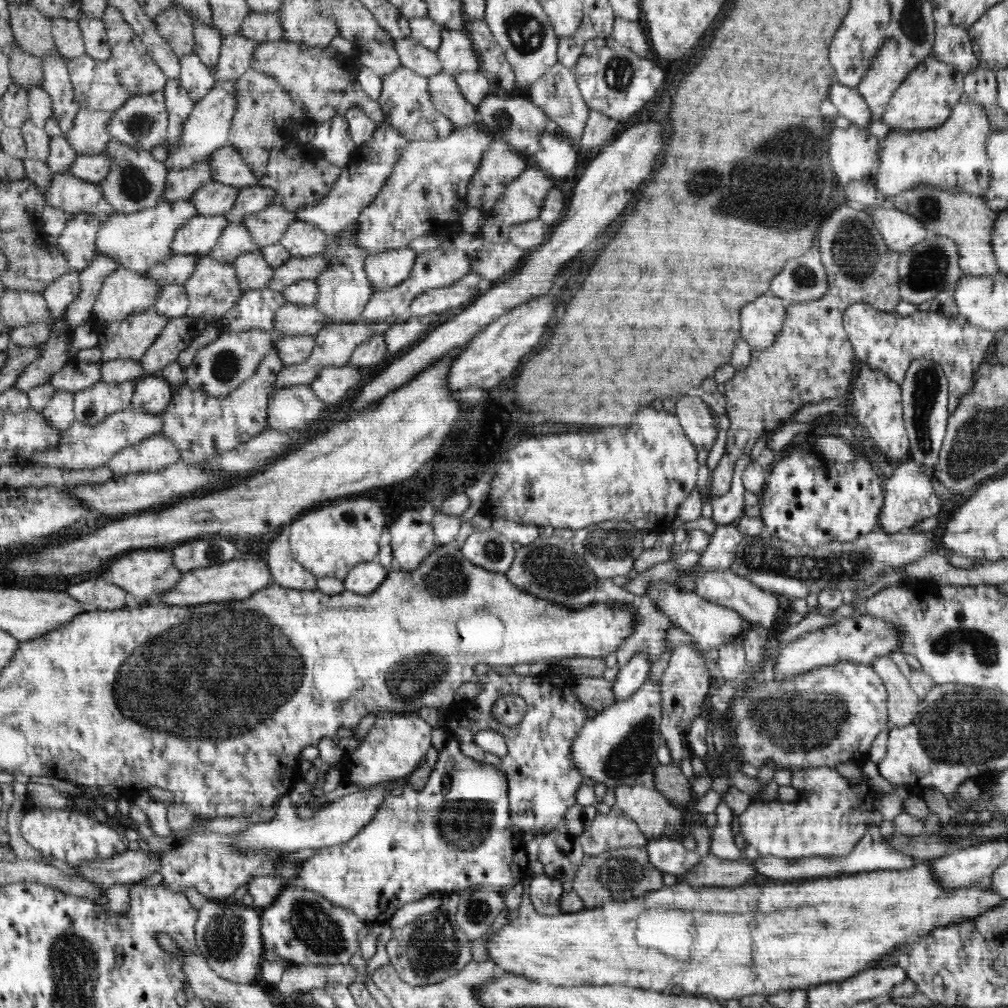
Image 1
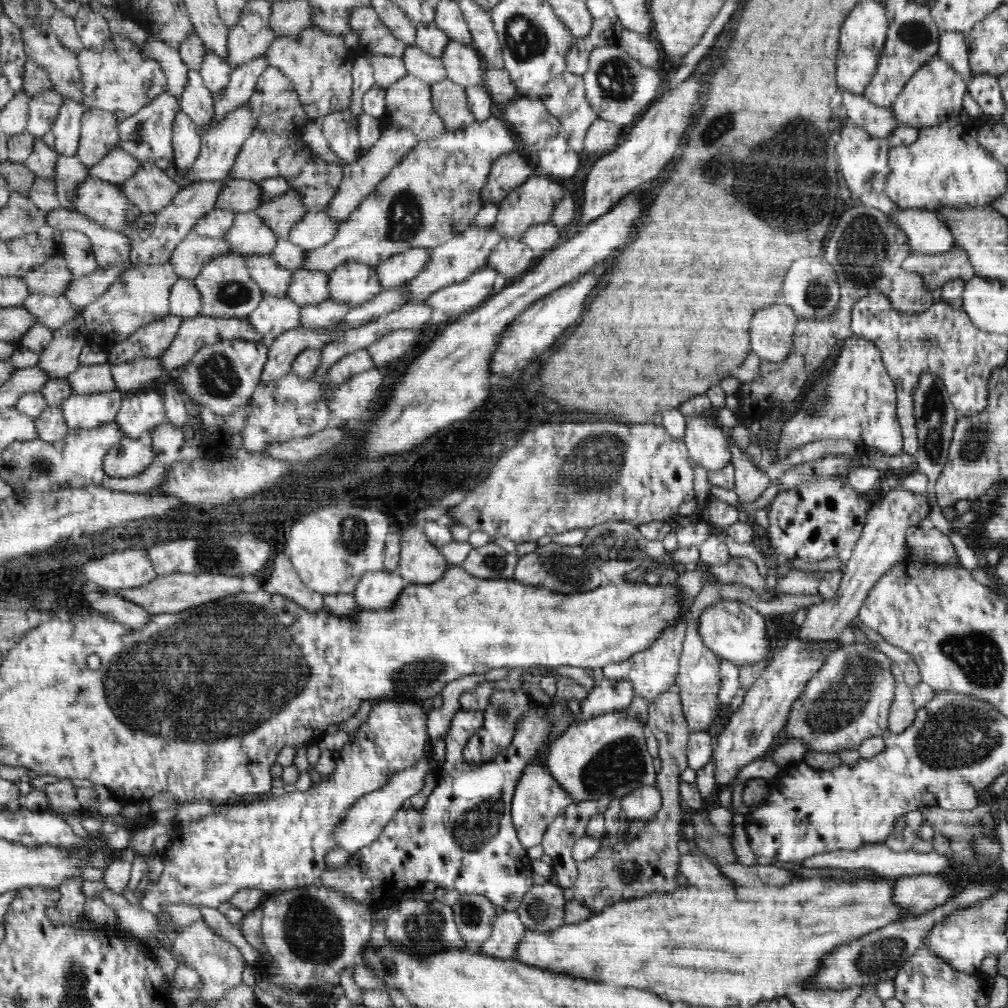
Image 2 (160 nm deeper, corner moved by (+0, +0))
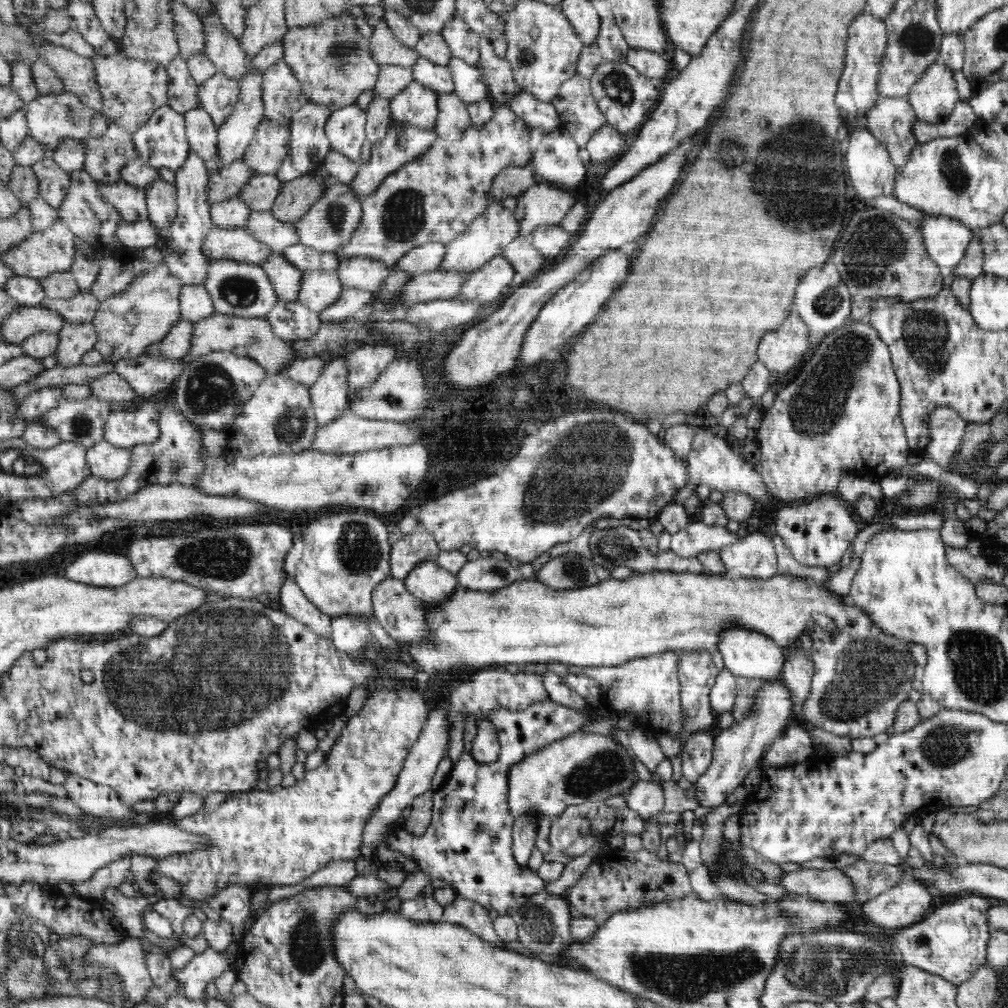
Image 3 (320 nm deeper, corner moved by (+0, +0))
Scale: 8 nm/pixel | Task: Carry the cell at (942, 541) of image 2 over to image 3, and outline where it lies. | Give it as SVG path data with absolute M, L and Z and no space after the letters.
M946 544L946 558L962 576L965 576L972 585L978 584L981 580L988 580L990 583L1000 584L1003 582L1004 570L994 562L985 557L974 557L967 550L952 548Z

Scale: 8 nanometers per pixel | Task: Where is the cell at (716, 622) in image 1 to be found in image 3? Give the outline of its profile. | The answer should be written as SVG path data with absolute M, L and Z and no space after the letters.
M730 626L720 632L720 642L716 646L722 654L725 668L737 678L743 680L760 678L765 682L781 678L787 650L778 646L771 638L765 637L764 634L741 626Z

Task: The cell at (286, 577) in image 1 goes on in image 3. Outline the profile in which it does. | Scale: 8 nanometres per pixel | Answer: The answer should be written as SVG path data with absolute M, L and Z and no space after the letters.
M286 574L285 586L281 591L279 607L294 620L304 623L317 636L331 636L331 618L320 612L304 596L295 581L295 575Z

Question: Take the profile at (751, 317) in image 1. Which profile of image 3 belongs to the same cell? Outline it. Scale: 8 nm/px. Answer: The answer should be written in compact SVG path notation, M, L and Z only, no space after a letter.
M797 312L786 316L780 330L770 332L758 346L758 358L770 372L788 373L809 354L808 327Z

